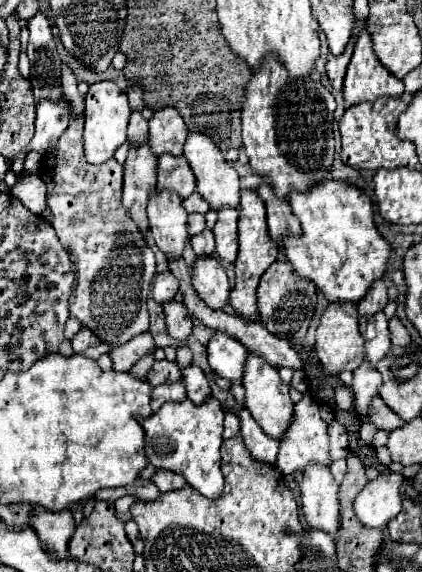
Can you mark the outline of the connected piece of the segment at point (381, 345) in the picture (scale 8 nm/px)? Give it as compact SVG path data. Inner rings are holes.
M376 313L368 317L368 321L374 323L376 327L376 337L372 341L366 341L366 361L376 365L390 349L390 337L388 337L388 321L384 313ZM376 319L376 321L374 321Z

